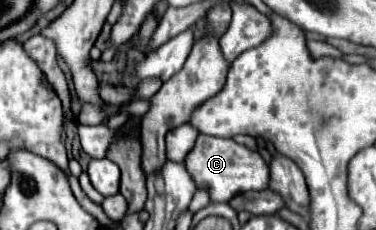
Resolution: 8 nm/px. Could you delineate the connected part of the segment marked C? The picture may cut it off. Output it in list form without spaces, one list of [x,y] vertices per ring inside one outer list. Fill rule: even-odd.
[[[198,134],[198,142],[184,158],[184,162],[186,162],[186,170],[190,170],[190,178],[194,178],[196,188],[206,190],[210,196],[210,202],[228,202],[240,192],[268,188],[270,172],[262,156],[258,152],[248,150],[246,146],[236,144],[234,140]]]

